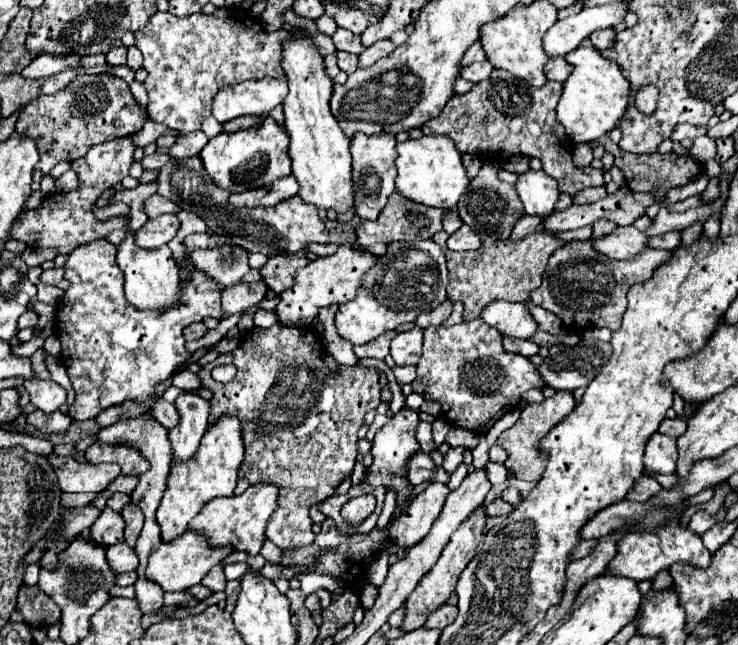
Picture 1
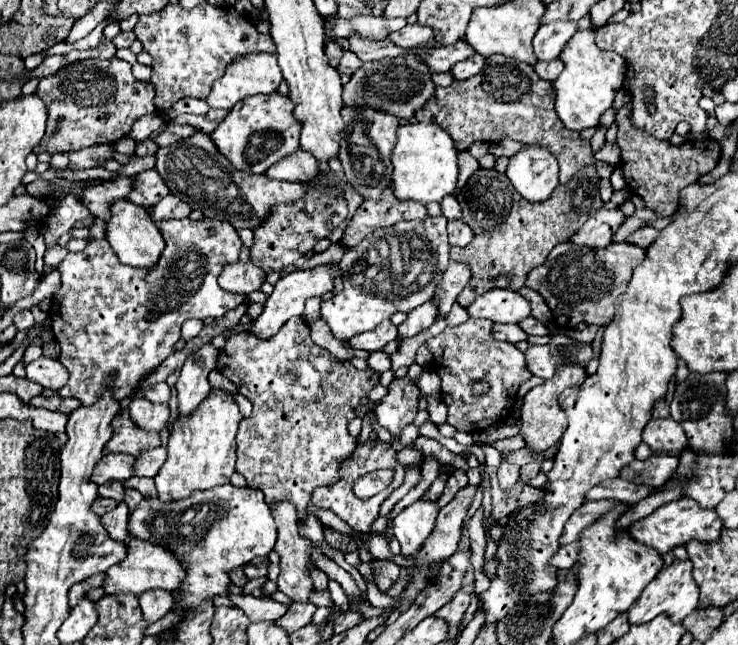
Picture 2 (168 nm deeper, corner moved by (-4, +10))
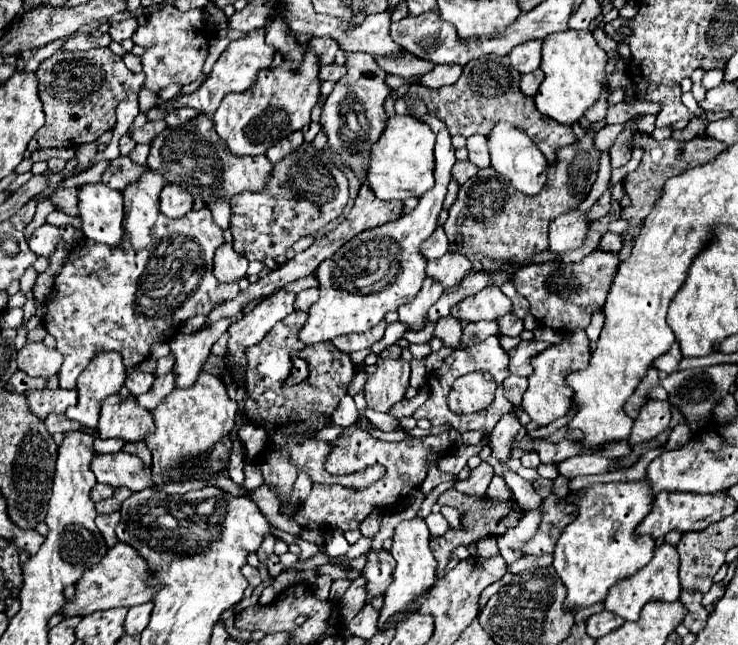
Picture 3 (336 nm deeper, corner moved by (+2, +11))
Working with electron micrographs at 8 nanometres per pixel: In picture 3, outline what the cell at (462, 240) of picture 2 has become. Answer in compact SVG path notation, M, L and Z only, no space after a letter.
M438 227L438 229L422 243L422 249L420 249L420 253L422 253L428 261L442 257L446 251L448 251L448 239L446 239L446 233L444 233L442 227Z

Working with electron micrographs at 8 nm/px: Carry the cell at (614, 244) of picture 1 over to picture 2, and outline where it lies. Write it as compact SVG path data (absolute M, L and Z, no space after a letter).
M600 208L596 214L588 218L588 222L580 228L580 232L570 238L570 242L590 248L606 248L612 244L612 234L616 234L616 230L622 226L624 220L626 216L622 210Z

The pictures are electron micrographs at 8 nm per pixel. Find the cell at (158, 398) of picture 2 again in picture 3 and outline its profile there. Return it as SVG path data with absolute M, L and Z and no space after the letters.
M132 369L128 375L126 375L126 387L128 391L136 397L136 395L142 395L146 393L150 387L152 387L152 381L154 381L154 375L152 373L142 373L138 369Z

